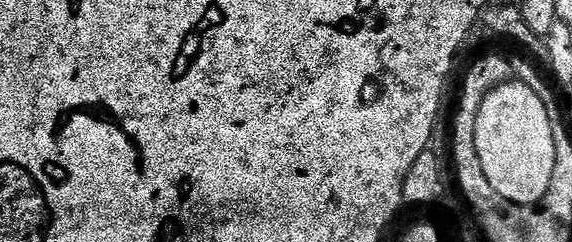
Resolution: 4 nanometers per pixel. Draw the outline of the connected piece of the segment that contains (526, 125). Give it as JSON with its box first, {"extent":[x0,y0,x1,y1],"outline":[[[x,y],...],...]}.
{"extent":[475,79,556,205],"outline":[[[510,79],[496,85],[483,99],[475,119],[475,151],[479,151],[487,183],[503,199],[516,205],[537,205],[551,187],[556,146],[553,121],[547,119],[543,99],[522,81]]]}

